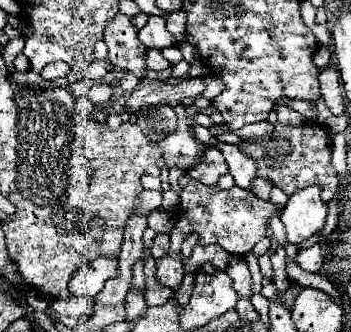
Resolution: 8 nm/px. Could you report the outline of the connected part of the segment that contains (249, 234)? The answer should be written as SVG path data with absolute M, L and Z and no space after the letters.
M183 175L179 179L183 191L181 191L181 203L175 211L175 227L171 231L171 247L167 253L167 259L157 259L157 279L161 285L177 291L181 287L184 277L184 267L181 262L181 243L187 239L187 233L199 235L199 245L211 245L219 243L227 253L243 257L253 249L253 245L265 237L265 225L269 223L269 217L277 211L275 205L269 201L261 201L251 191L241 187L231 187L229 191L221 191L215 185L203 185L191 179L189 175Z

